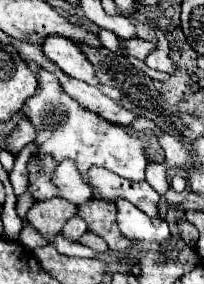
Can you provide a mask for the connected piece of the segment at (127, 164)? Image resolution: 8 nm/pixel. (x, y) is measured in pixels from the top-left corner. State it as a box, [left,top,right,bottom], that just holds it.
[24,68,148,200]

